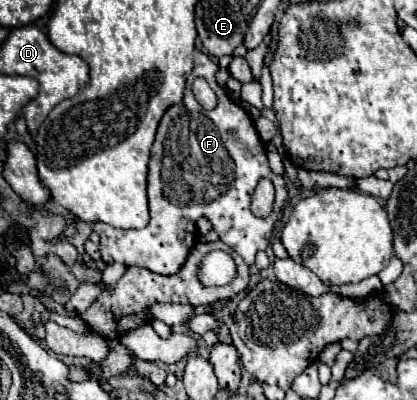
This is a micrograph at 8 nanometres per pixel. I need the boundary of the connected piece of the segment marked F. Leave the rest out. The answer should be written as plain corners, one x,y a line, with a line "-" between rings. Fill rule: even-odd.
195,50
193,60
195,66
187,80
183,102
167,110
165,118
159,124
155,144
151,148
149,188
147,188
151,220
147,228
119,230
103,222
93,224
93,230
101,238
99,250
105,264
119,262
123,266
141,266
155,274
165,274
165,276
177,274
183,268
183,262
187,260
187,254
193,248
195,222
201,216
205,216
213,224
213,230
219,234
221,242
225,242
239,256
243,256
243,260
249,266
255,262
255,254
259,250
265,250
269,244
273,224
277,222
279,210
287,198
285,180
283,176
271,172
267,162
267,152
263,148
263,142
259,138
251,114
243,110
239,104
235,104
227,96
225,88
217,84
215,72
219,66
199,50
-
197,76
205,78
219,98
217,108
211,112
199,108
197,100
193,98
191,82
-
259,178
277,180
273,214
269,214
267,218
259,218
251,212
251,196

